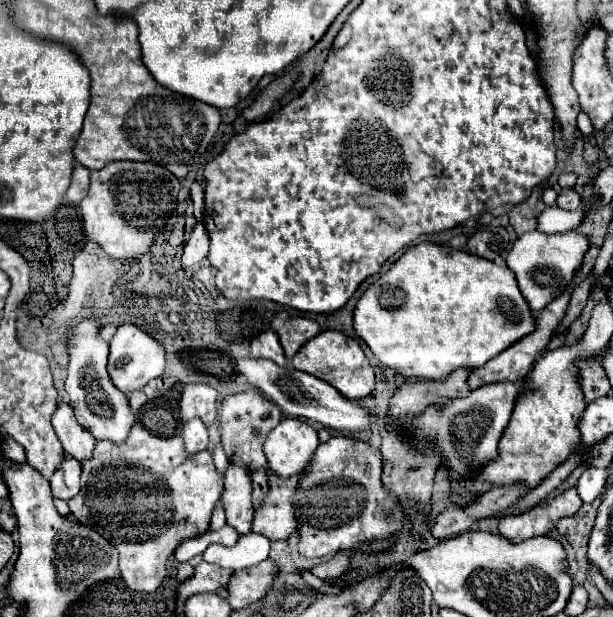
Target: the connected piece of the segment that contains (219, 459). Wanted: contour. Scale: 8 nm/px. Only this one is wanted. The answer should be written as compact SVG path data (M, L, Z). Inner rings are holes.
M222 442L220 444L216 444L216 448L214 448L214 464L216 464L216 468L218 468L218 472L220 474L224 474L226 472L226 468L228 468L228 458L226 458L226 454L224 454L224 450L222 450Z

